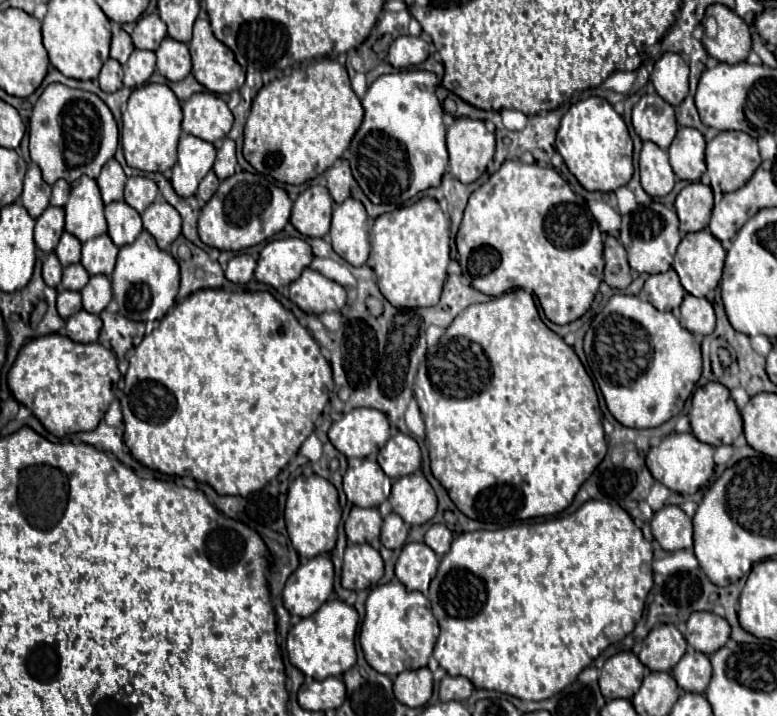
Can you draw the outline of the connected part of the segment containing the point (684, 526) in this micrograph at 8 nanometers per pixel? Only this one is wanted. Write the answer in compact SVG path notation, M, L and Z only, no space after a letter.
M666 505L652 517L652 535L666 551L692 549L692 519L676 505Z

